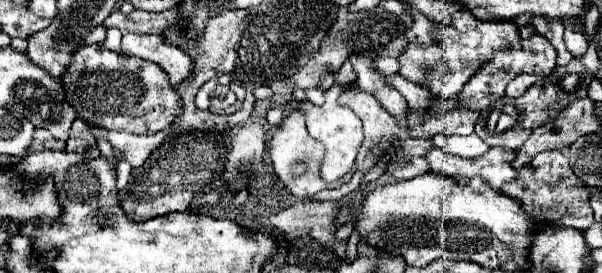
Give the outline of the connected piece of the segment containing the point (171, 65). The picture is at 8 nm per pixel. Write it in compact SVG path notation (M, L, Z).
M124 34L122 50L128 56L138 56L144 60L152 60L162 66L172 84L182 82L192 72L192 60L172 44L166 44L162 36L140 36L140 34Z

